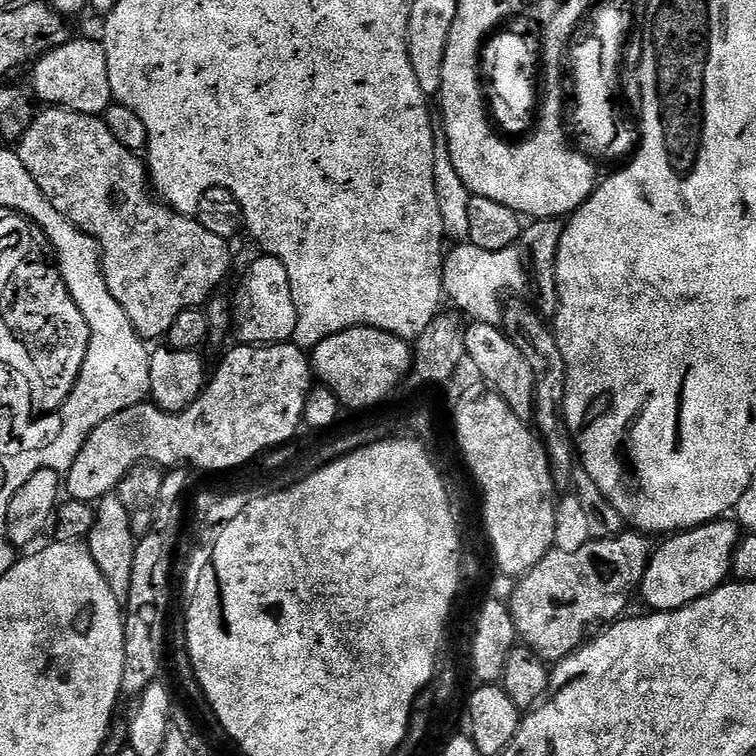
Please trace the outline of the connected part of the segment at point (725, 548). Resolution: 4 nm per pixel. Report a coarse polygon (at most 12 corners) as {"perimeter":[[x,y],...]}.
{"perimeter":[[728,518],[669,535],[638,589],[673,612],[729,579]]}

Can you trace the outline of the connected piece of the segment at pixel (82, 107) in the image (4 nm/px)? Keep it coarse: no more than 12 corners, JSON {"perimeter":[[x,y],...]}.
{"perimeter":[[65,39],[31,68],[41,105],[100,116],[114,103],[99,39]]}

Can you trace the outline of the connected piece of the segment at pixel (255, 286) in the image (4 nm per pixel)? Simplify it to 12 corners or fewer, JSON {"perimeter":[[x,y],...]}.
{"perimeter":[[257,255],[236,296],[240,344],[286,344],[296,325],[286,266]]}

